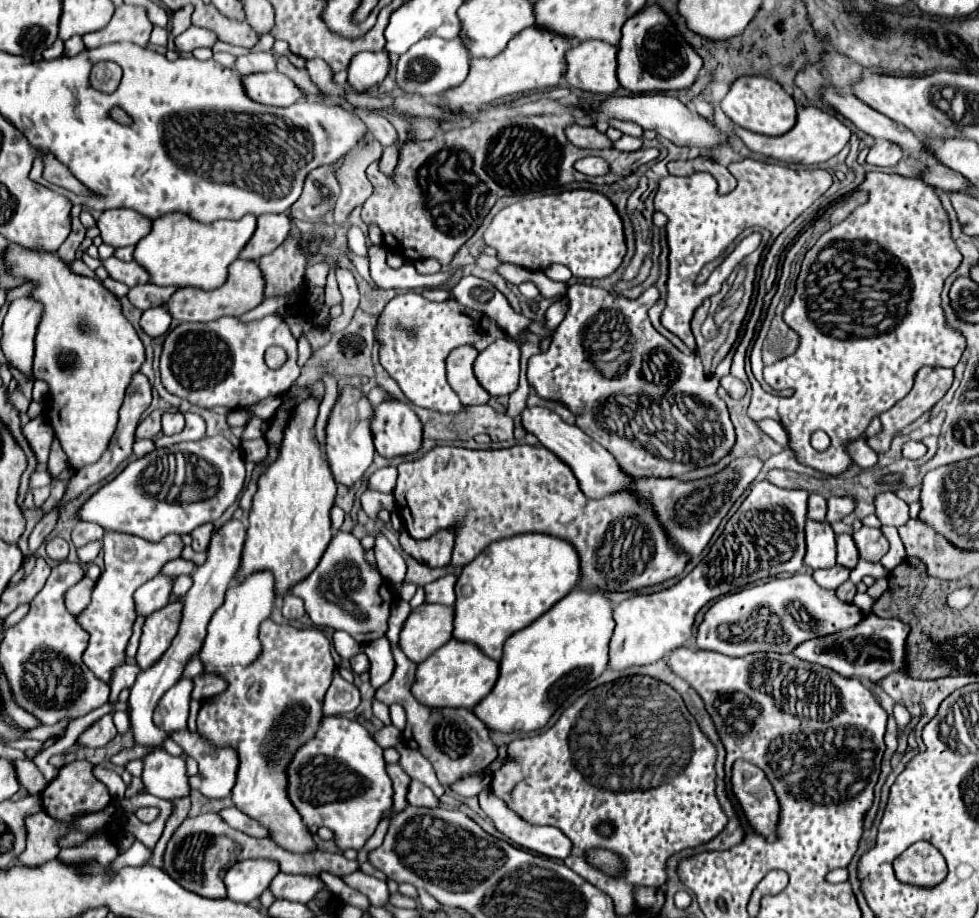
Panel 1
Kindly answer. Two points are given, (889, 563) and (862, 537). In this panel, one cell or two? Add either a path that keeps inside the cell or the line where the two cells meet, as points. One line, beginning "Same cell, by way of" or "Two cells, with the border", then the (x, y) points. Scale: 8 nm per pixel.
Two cells, with the border (881, 529), (890, 544), (889, 551), (883, 556), (881, 561)

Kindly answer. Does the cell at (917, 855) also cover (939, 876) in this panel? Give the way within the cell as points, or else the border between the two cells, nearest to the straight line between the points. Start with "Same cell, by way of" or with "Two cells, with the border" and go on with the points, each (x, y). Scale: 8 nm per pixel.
Same cell, by way of (924, 878), (938, 877)

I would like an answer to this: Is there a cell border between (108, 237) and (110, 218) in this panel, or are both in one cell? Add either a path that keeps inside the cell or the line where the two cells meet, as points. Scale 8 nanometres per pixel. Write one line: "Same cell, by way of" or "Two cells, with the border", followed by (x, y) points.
Same cell, by way of (113, 228)

